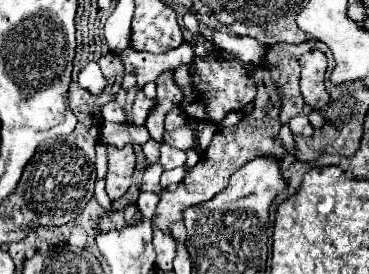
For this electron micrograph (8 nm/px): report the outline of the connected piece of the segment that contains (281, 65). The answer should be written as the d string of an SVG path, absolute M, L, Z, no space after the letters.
M308 40L302 44L276 44L266 54L266 66L270 70L272 82L280 94L280 122L288 124L298 114L312 114L314 108L308 106L300 94L300 62L298 56L310 50L322 50L328 56L328 72L334 66L332 52L326 44Z

